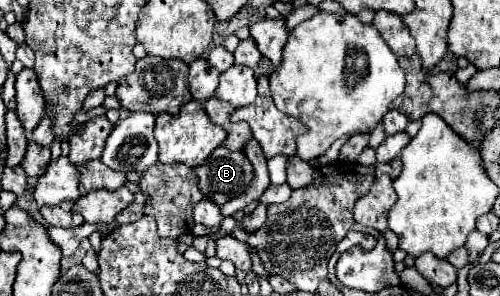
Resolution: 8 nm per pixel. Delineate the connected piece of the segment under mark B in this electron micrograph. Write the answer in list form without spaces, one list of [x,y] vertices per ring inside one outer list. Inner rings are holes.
[[[224,145],[214,149],[206,163],[196,167],[194,173],[198,177],[198,189],[216,205],[224,205],[240,195],[252,181],[252,165],[246,155],[232,153]]]

